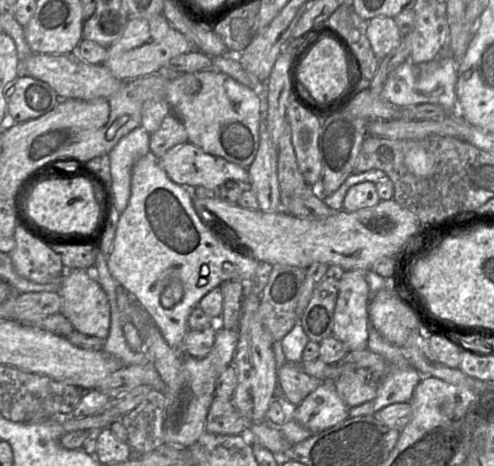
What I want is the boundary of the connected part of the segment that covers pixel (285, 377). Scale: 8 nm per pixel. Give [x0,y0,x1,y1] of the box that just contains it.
[277,363,324,405]

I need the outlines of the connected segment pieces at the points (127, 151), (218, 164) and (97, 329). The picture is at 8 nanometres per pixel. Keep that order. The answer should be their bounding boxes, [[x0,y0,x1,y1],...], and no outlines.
[[108,126,150,214],[158,142,250,190],[57,270,110,339]]

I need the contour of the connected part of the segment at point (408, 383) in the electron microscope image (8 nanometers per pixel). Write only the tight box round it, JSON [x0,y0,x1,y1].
[367,326,422,415]

